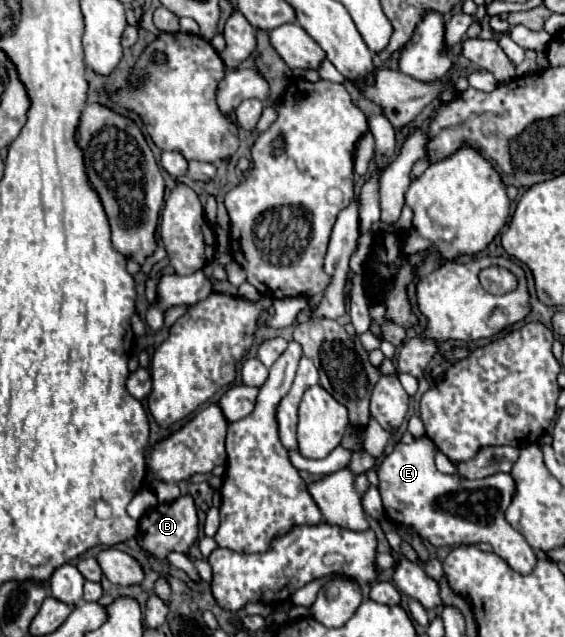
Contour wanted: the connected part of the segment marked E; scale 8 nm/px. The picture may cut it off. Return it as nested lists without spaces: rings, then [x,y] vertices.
[[[428,436],[414,438],[410,444],[396,442],[394,450],[384,458],[378,470],[378,490],[386,514],[398,524],[412,526],[424,540],[436,546],[488,542],[510,568],[528,574],[536,564],[536,552],[504,516],[510,498],[514,496],[514,478],[510,474],[494,474],[482,480],[466,480],[458,474],[448,476],[438,472],[434,464],[436,452],[438,450]]]

